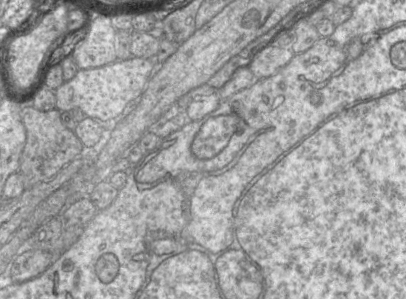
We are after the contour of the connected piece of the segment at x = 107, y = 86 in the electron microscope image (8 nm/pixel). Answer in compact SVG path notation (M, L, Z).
M132 56L101 67L79 69L70 81L54 91L56 109L63 112L79 108L86 117L94 120L112 119L121 114L129 102L141 96L156 68L154 59Z

